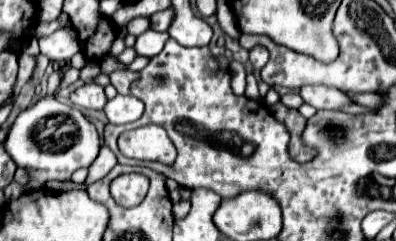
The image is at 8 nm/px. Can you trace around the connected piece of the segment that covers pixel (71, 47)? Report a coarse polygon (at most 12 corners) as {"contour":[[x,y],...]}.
{"contour":[[72,29],[40,39],[48,59],[68,63],[80,51]]}

